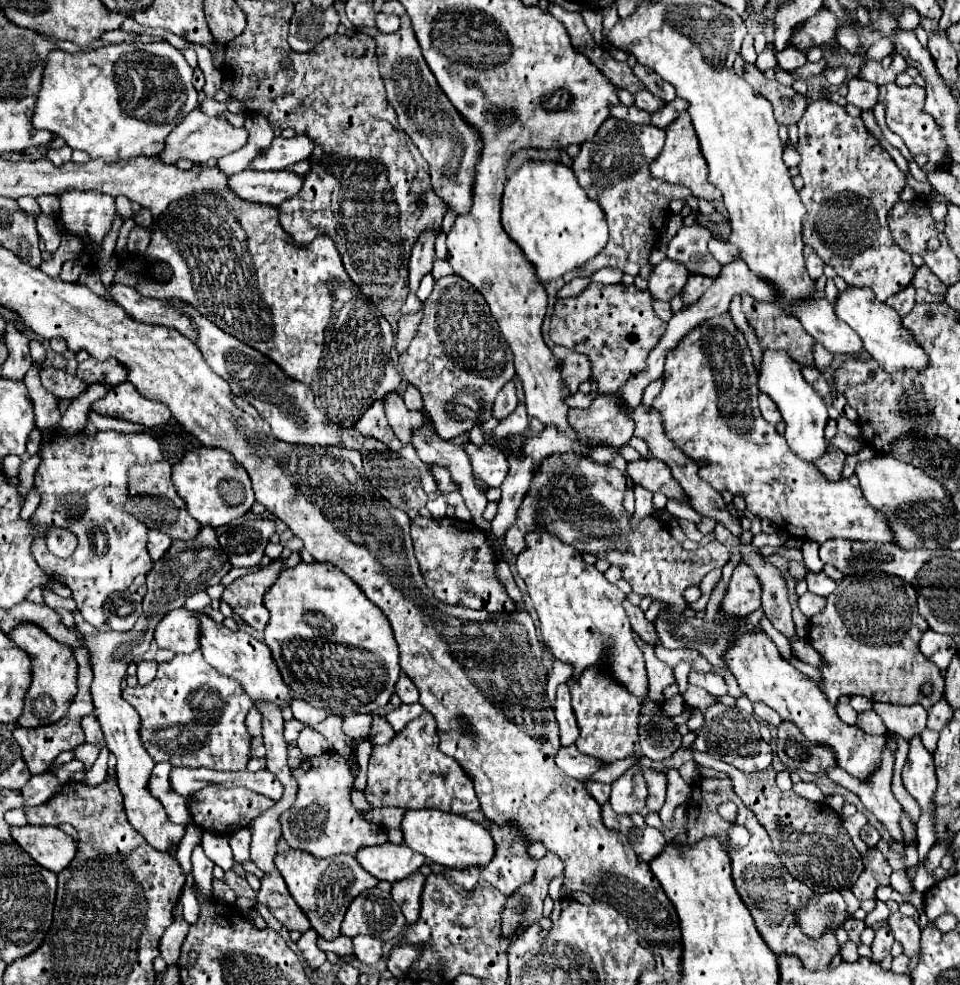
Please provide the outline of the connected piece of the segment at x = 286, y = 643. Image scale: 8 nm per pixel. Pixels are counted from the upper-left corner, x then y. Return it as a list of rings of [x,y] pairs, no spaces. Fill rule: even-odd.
[[[300,563],[280,573],[276,583],[264,593],[264,605],[270,611],[270,623],[264,629],[264,641],[272,651],[284,683],[294,691],[294,697],[304,699],[316,709],[324,709],[328,715],[340,717],[354,713],[372,715],[388,705],[394,685],[400,677],[398,647],[394,643],[392,627],[386,615],[348,575],[330,563]],[[314,647],[318,647],[320,655],[310,657],[308,653]]]

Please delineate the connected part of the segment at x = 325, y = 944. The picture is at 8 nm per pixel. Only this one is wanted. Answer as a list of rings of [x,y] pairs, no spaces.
[[[340,935],[338,939],[326,941],[322,937],[318,937],[318,947],[324,953],[336,953],[336,955],[350,955],[352,953],[352,939],[346,939],[344,935]]]

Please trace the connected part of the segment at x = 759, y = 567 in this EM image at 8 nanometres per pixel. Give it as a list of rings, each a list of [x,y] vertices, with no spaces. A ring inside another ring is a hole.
[[[752,543],[740,545],[740,553],[744,557],[744,563],[748,563],[756,571],[762,583],[762,607],[766,611],[766,617],[780,633],[784,633],[786,637],[794,637],[796,631],[794,631],[794,621],[792,621],[792,609],[788,603],[786,581],[782,573],[776,567],[768,565],[760,557],[760,549],[754,547]]]

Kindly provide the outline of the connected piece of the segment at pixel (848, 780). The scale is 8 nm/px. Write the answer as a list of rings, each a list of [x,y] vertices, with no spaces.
[[[886,739],[886,745],[882,749],[880,767],[868,779],[856,779],[850,773],[846,773],[844,769],[830,771],[830,779],[834,783],[846,787],[848,791],[856,793],[860,797],[862,805],[884,823],[884,827],[890,831],[890,835],[896,841],[902,841],[902,831],[898,827],[898,817],[902,813],[902,805],[896,801],[896,797],[890,791],[894,751],[896,751],[896,741]]]

